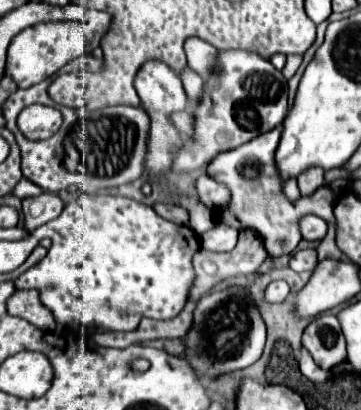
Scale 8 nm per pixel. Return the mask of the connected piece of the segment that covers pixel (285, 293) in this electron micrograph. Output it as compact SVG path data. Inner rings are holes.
M276 280L266 288L268 302L284 302L290 296L290 286L284 280Z

